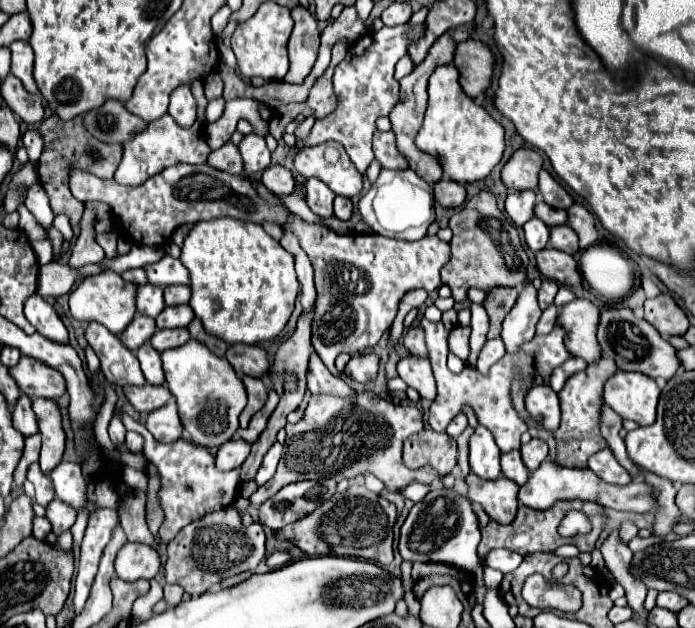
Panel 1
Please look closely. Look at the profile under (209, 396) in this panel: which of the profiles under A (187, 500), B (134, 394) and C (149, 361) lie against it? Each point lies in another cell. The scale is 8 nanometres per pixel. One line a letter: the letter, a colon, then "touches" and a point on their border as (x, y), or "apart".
A: touches (200, 445)
B: touches (169, 390)
C: touches (162, 368)

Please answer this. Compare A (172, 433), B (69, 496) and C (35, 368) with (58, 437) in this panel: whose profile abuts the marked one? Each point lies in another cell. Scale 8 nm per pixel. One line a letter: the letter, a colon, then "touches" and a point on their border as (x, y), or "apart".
A: apart
B: touches (54, 467)
C: touches (45, 397)

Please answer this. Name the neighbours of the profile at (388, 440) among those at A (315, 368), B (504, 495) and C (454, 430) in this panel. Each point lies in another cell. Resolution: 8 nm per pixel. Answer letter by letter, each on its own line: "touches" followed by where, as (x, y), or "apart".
A: touches (336, 396)
B: apart
C: apart

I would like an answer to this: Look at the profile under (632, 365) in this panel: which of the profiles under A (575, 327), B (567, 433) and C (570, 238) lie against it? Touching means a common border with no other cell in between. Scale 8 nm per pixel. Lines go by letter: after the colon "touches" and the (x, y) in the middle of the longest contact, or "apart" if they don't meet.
A: touches (596, 330)
B: touches (612, 360)
C: apart

